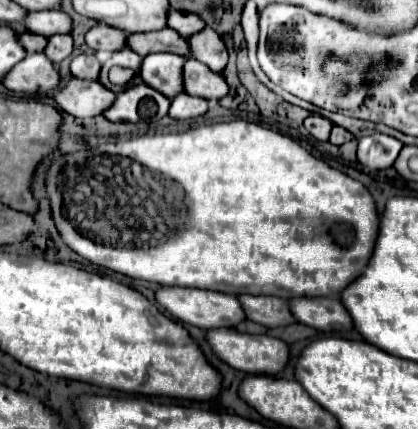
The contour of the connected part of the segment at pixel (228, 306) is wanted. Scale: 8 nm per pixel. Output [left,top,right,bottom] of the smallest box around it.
[157,286,247,328]

